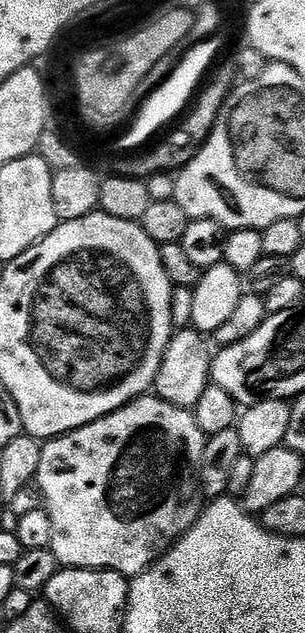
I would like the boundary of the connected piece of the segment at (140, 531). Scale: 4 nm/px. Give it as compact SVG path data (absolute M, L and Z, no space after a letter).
M146 394L132 400L129 404L124 404L119 410L115 410L95 422L76 428L74 432L68 432L65 436L56 436L54 440L44 441L41 446L39 470L35 477L35 484L36 487L41 487L41 496L45 499L43 507L45 513L51 518L51 526L53 527L51 551L53 557L57 559L58 565L67 568L103 568L106 572L119 572L126 578L140 576L141 573L149 569L156 562L158 556L168 552L198 518L197 466L205 449L206 439L205 431L197 425L192 411L176 408L174 404L168 404L167 401L156 395Z

